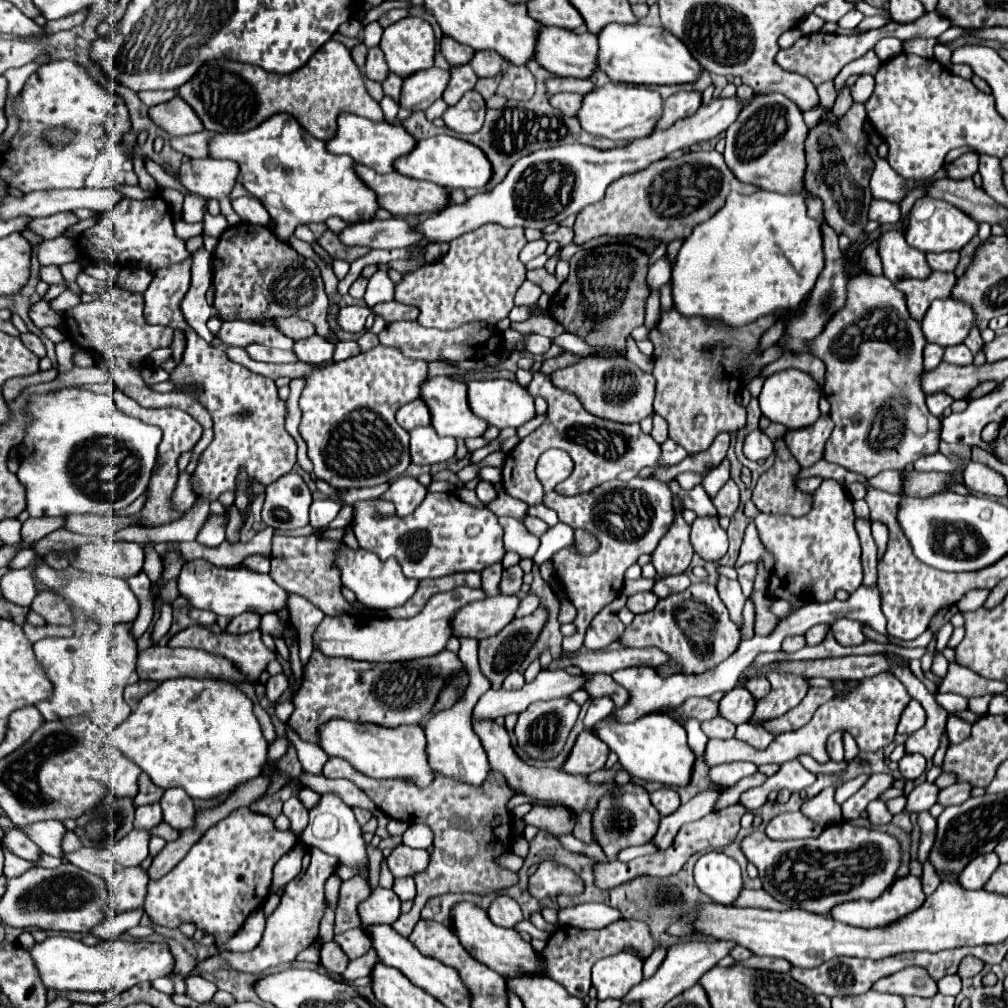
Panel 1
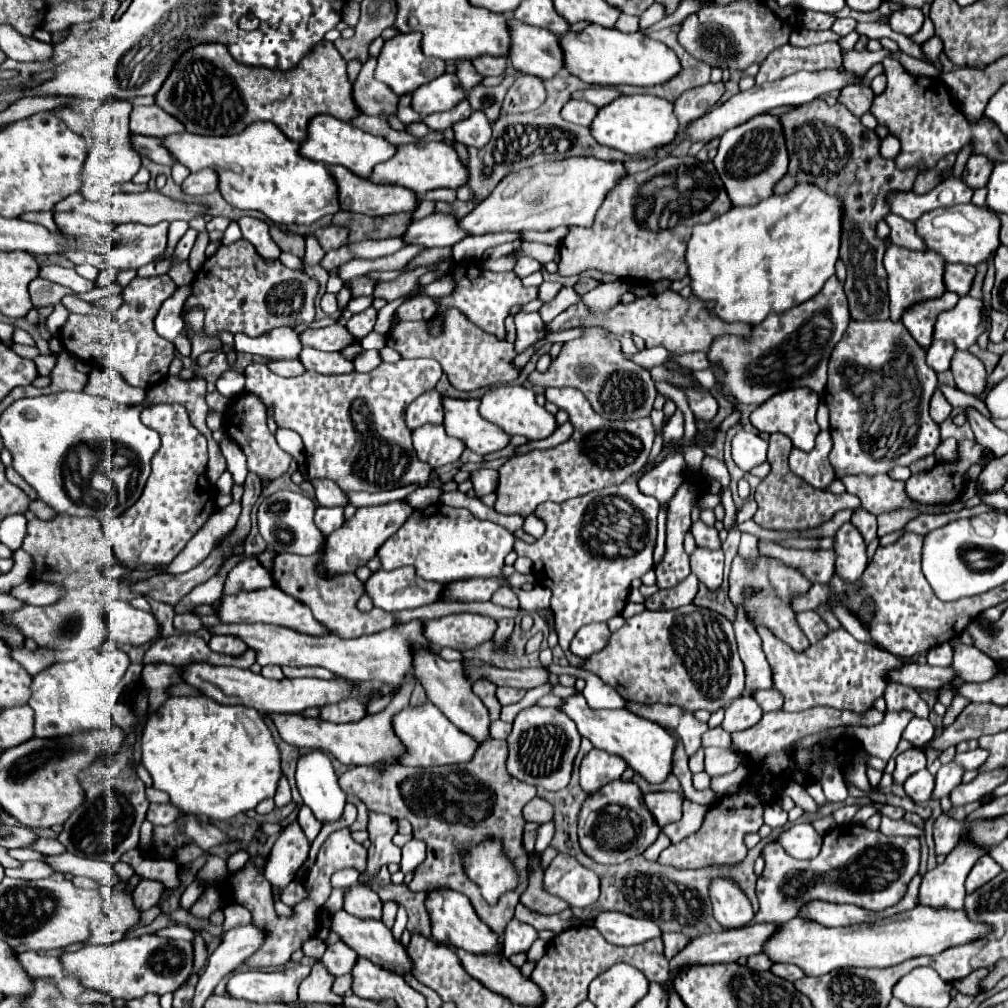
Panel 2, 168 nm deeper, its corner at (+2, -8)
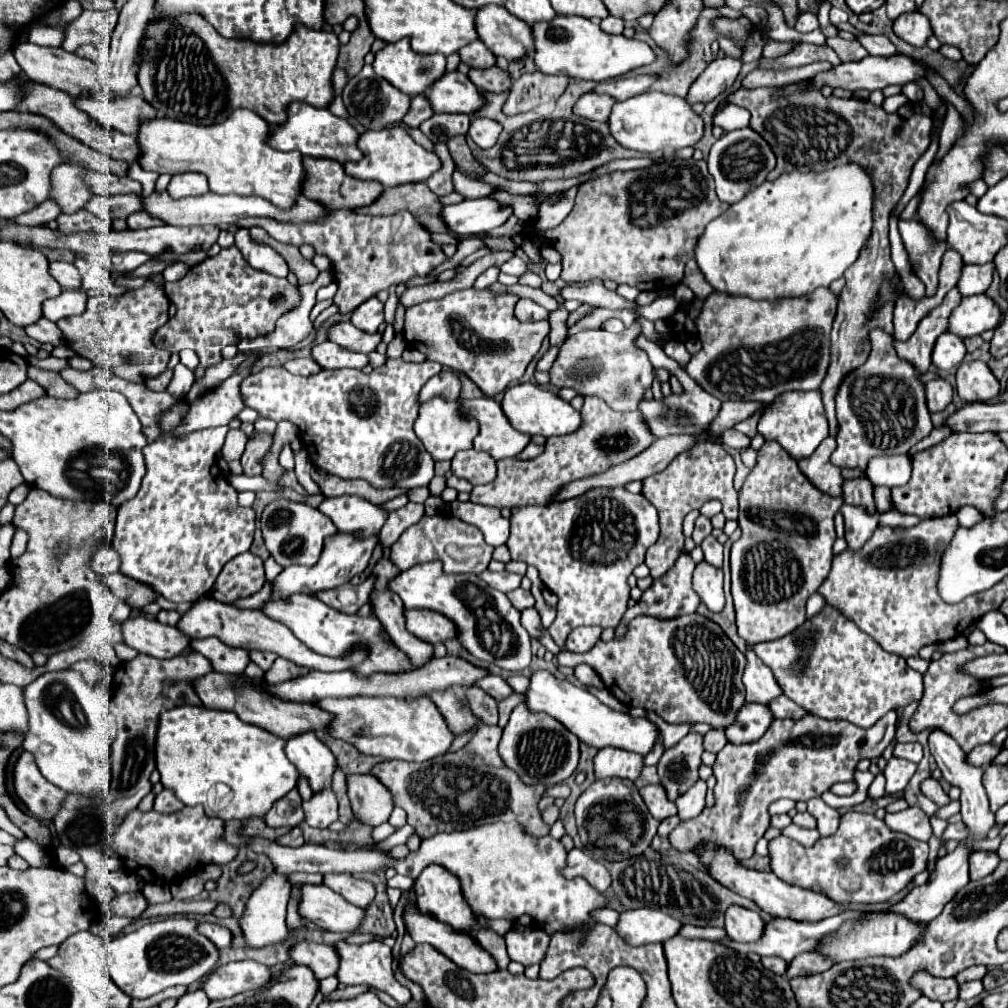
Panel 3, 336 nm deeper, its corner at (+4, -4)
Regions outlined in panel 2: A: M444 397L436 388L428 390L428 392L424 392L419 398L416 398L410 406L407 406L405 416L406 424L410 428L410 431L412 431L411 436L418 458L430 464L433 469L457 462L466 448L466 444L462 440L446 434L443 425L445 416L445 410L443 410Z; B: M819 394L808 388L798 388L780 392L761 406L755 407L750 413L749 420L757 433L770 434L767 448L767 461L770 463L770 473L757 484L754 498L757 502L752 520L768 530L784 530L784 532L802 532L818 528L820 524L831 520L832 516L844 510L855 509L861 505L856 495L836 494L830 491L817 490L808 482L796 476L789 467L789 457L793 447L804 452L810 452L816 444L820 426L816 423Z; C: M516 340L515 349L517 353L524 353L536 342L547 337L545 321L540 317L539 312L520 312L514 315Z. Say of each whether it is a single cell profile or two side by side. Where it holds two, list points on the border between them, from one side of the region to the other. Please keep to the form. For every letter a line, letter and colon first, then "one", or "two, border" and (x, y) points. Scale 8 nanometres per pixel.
A: two, border (442, 424), (427, 422), (419, 425), (412, 431)
B: two, border (770, 435), (775, 432), (781, 432), (792, 442), (793, 446)
C: one

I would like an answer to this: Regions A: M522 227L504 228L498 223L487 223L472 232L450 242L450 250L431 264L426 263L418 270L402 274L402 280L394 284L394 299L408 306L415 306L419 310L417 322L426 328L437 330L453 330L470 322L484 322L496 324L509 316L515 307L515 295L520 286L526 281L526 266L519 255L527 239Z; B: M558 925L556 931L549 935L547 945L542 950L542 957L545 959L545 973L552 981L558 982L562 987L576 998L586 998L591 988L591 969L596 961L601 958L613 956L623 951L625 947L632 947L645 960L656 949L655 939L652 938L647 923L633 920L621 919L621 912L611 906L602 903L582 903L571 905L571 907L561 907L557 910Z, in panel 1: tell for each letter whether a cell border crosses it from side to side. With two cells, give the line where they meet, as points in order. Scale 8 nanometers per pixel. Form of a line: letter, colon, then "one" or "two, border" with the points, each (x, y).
A: one
B: two, border (620, 919), (611, 921), (602, 928), (583, 928), (573, 925), (559, 926)

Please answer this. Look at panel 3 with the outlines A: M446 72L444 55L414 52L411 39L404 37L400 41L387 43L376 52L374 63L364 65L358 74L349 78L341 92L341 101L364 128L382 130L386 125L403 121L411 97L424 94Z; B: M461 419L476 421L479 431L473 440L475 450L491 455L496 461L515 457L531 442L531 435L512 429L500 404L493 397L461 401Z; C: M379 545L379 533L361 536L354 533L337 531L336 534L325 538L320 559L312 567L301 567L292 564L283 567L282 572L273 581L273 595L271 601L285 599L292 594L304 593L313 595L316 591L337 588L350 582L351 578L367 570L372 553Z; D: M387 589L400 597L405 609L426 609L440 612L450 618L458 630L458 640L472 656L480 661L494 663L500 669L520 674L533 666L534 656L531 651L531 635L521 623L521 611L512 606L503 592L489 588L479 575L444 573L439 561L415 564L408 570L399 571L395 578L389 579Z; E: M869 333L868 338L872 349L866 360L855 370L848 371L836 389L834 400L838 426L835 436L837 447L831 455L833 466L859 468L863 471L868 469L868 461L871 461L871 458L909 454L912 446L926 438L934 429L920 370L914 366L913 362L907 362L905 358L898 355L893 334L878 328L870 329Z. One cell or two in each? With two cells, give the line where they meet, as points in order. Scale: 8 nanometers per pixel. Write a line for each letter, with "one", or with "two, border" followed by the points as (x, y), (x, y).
A: two, border (372, 65), (373, 70), (378, 75), (410, 97)
B: one
C: one
D: one
E: one

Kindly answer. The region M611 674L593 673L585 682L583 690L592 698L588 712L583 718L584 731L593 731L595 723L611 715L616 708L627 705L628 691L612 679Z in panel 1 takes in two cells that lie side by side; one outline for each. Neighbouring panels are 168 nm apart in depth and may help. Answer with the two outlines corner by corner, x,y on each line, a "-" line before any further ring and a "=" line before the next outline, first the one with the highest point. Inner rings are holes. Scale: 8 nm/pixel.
593,673
593,676
585,682
583,690
593,698
609,697
614,701
615,708
627,705
628,691
612,679
611,674
=
609,697
593,698
583,718
584,731
593,731
595,723
611,715
614,709
614,701

